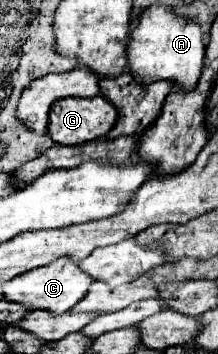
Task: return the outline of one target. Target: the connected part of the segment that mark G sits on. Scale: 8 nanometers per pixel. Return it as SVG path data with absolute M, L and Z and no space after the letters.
M101 95L83 99L83 97L65 97L57 103L53 103L49 111L49 133L53 135L55 143L61 145L77 145L91 139L99 139L109 133L109 129L117 121L117 109Z

